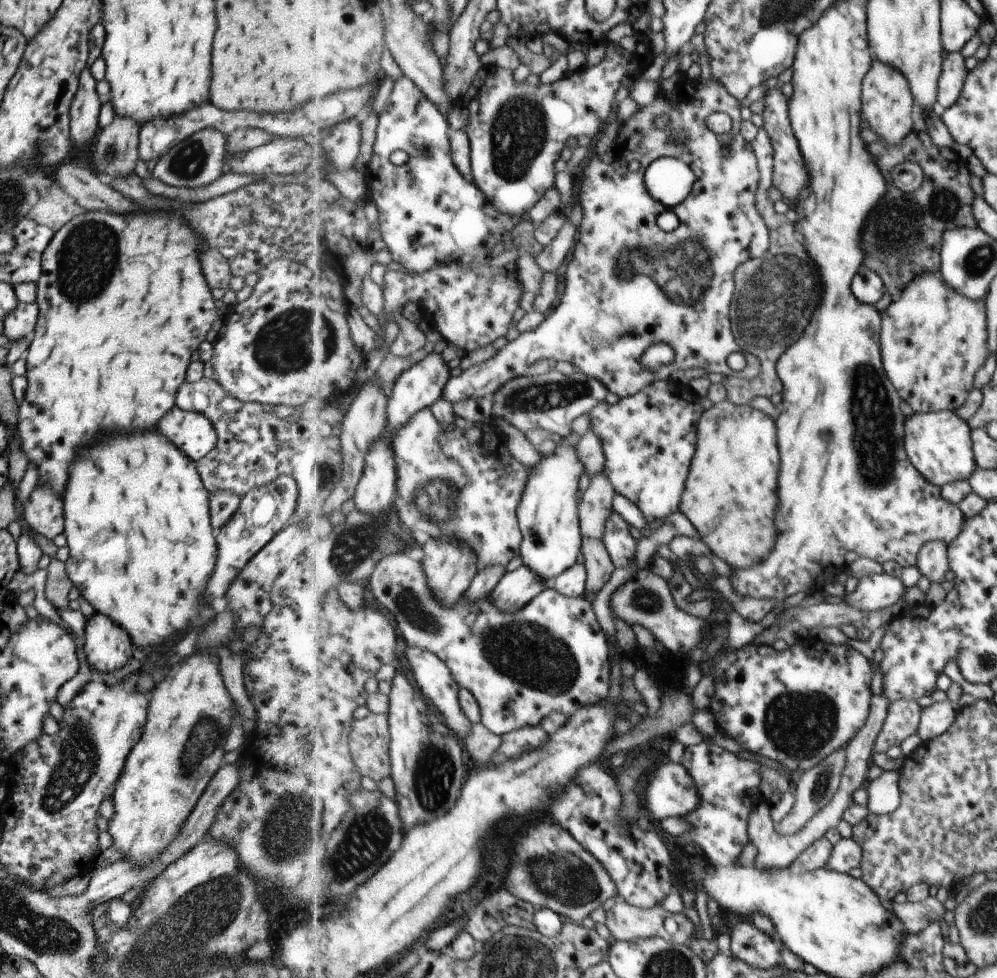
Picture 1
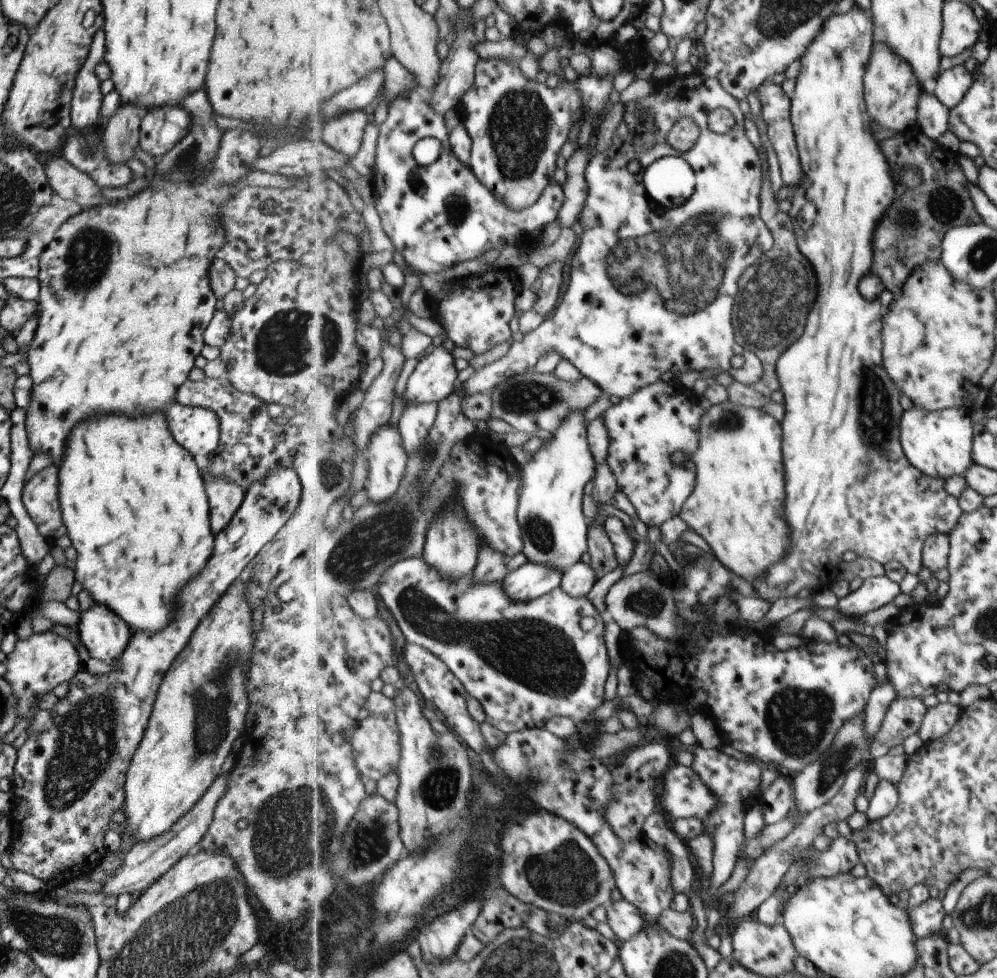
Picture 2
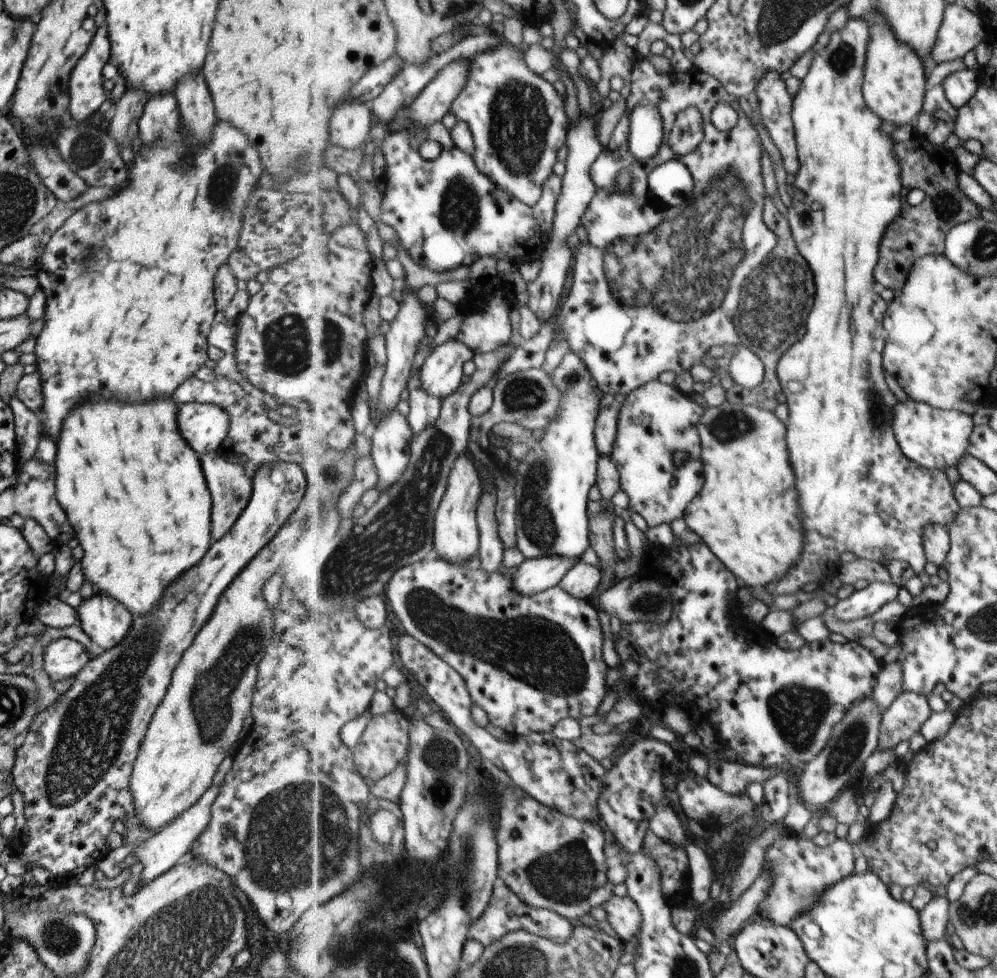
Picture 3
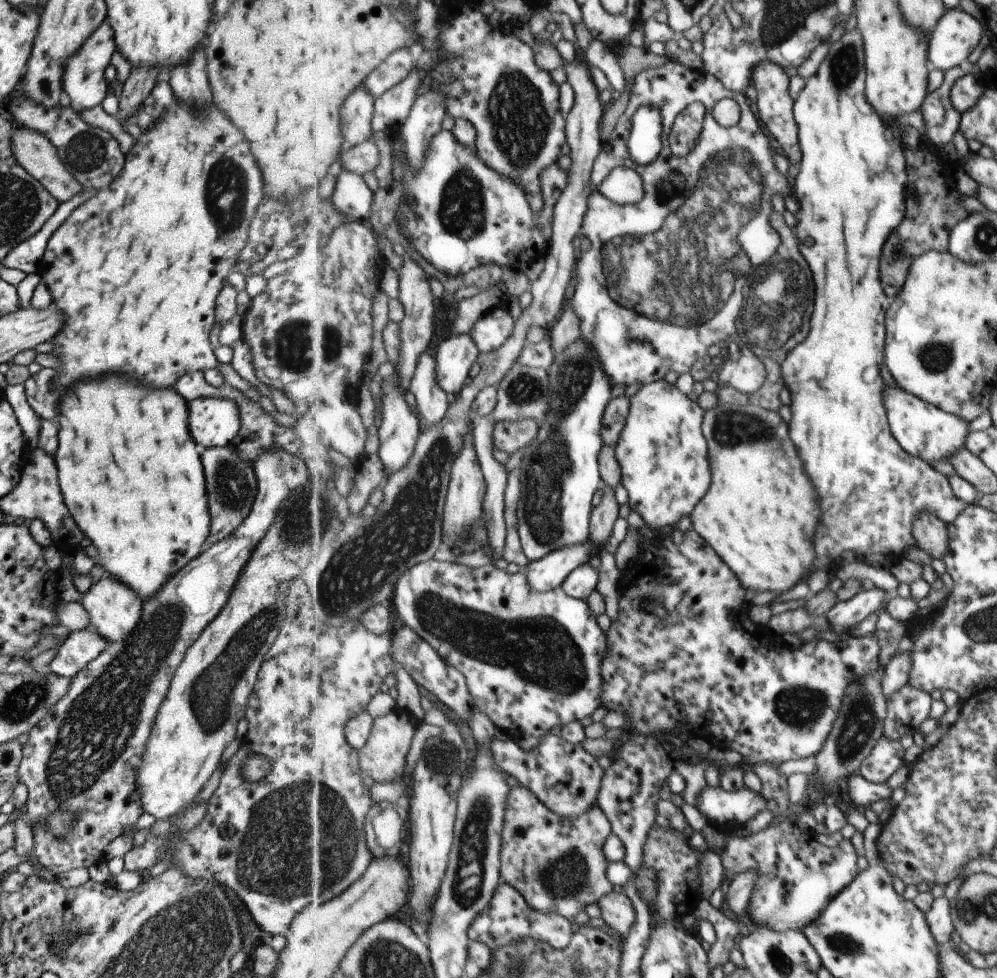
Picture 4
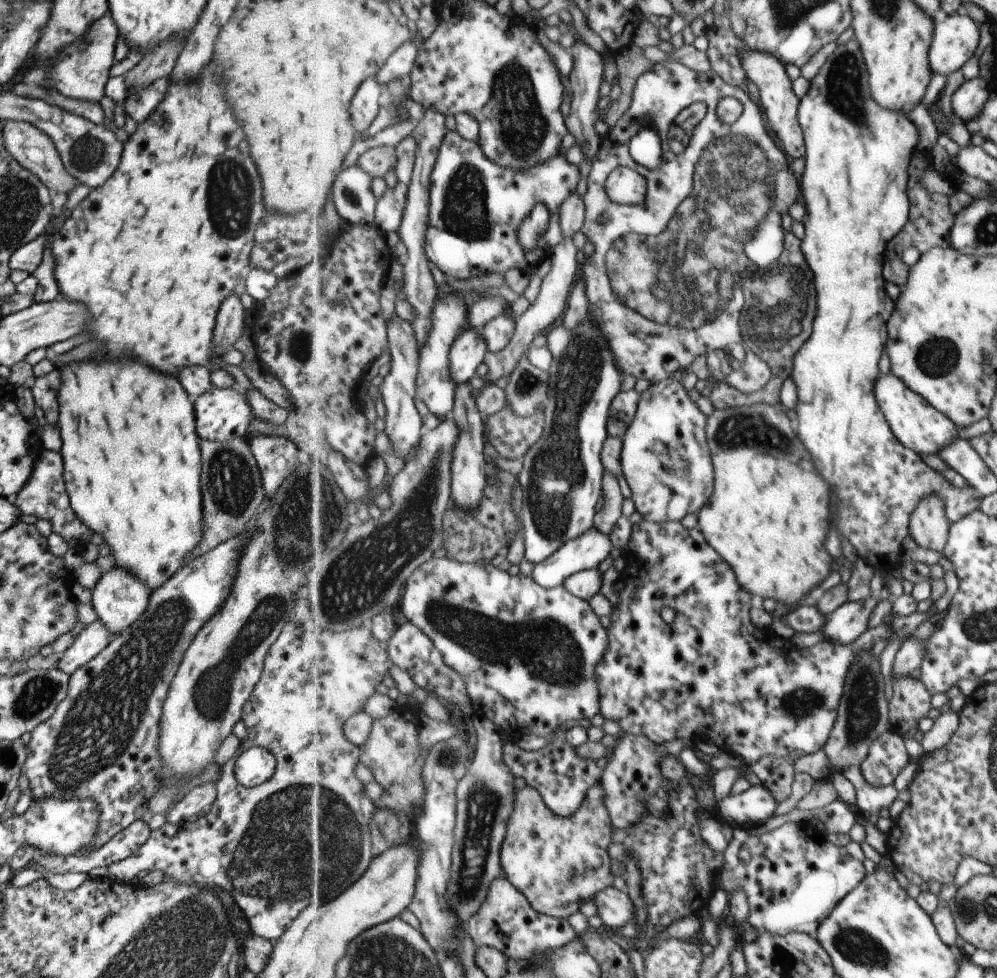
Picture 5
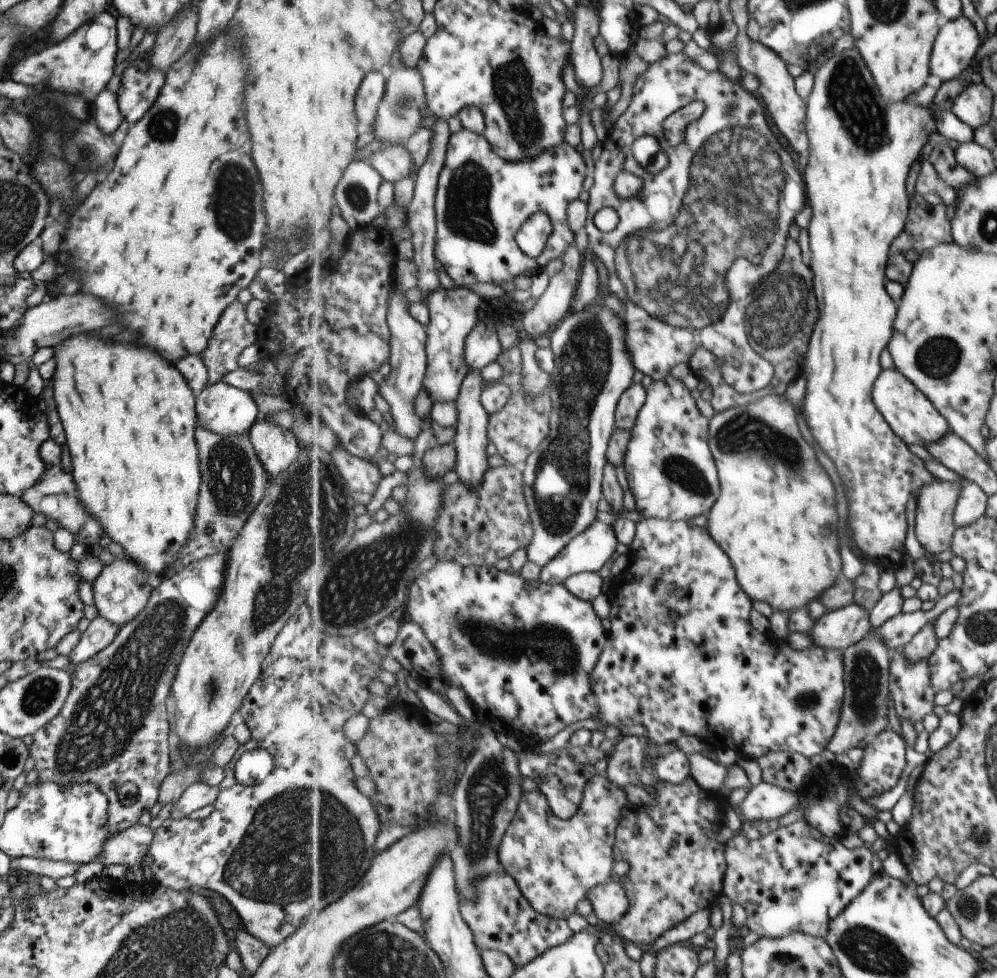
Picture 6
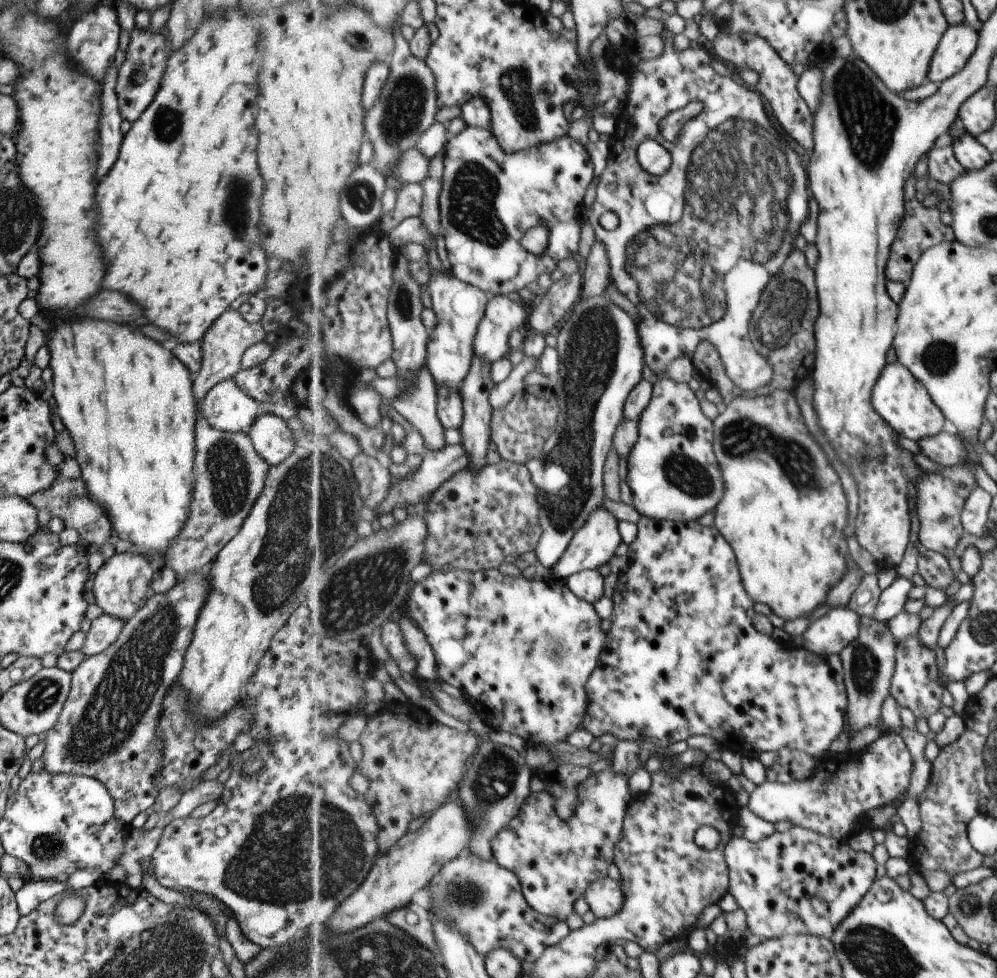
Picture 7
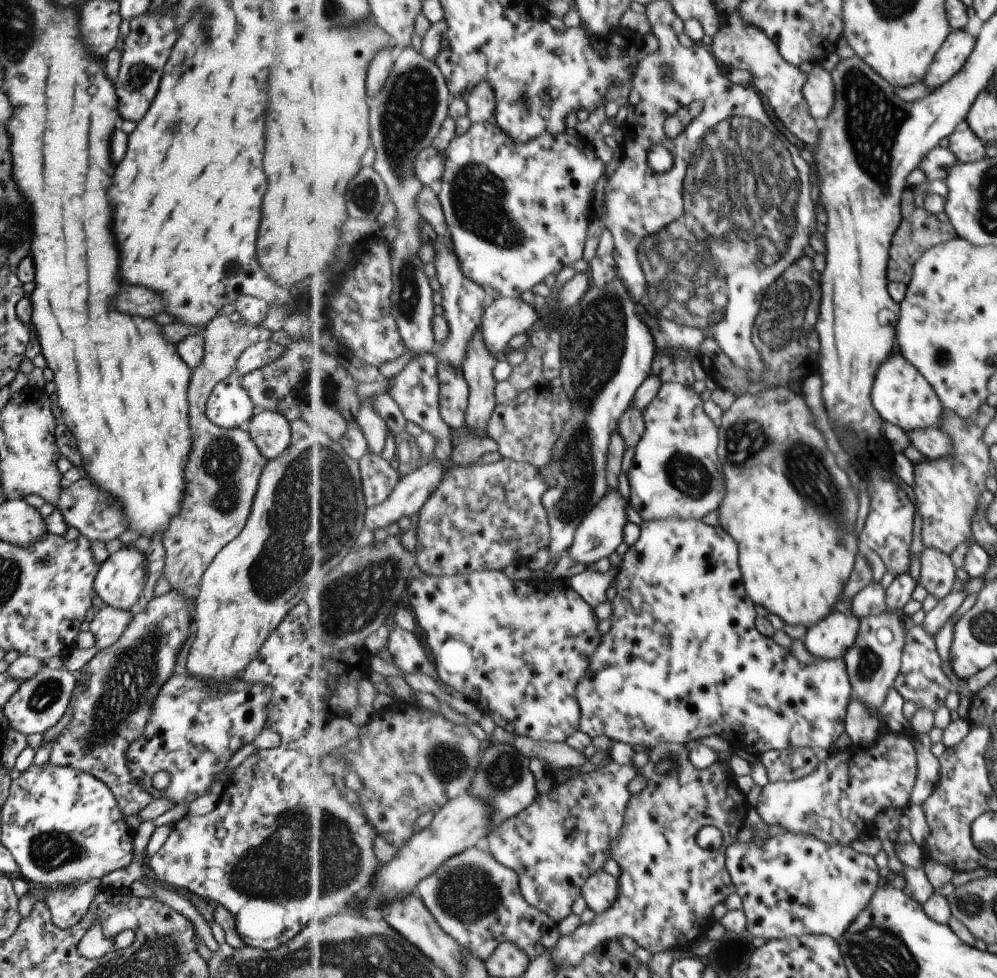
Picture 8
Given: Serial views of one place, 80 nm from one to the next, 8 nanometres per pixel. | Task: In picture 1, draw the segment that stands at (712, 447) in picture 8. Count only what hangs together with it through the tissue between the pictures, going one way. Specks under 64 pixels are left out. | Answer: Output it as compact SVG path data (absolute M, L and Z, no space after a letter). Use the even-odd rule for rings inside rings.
M656 380L649 387L614 404L606 401L595 404L589 413L590 428L601 438L606 454L605 474L611 479L617 494L635 504L647 522L667 518L682 506L683 491L690 476L694 454L698 448L698 426L705 414L700 397L690 386L672 380Z

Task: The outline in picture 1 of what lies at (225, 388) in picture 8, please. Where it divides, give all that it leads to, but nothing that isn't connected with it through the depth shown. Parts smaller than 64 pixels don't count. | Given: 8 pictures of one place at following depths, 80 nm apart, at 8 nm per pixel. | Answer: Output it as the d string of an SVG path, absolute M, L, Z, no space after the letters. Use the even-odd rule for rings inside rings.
M175 404L159 420L157 430L195 463L216 445L216 432L211 421L203 414L181 410Z

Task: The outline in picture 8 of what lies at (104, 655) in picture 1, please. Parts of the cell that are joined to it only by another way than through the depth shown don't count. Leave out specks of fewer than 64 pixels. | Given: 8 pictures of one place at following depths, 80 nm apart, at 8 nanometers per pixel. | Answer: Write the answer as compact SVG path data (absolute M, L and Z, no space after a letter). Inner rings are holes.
M121 547L98 566L93 591L105 606L131 610L147 581L146 557L129 547Z

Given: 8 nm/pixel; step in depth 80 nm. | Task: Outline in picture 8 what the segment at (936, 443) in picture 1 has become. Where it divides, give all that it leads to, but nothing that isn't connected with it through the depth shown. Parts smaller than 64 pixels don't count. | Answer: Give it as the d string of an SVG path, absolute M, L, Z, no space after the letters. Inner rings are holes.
M900 352L892 354L887 364L879 368L872 401L884 421L899 426L907 434L925 428L943 428L946 409L939 400L938 393L927 378L913 364L909 364Z

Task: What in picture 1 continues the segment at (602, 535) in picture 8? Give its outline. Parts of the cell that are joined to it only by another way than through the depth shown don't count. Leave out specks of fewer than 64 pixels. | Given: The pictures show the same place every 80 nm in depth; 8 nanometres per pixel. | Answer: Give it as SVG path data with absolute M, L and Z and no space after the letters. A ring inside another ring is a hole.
M523 564L508 572L489 597L502 611L517 612L550 587L529 565Z

